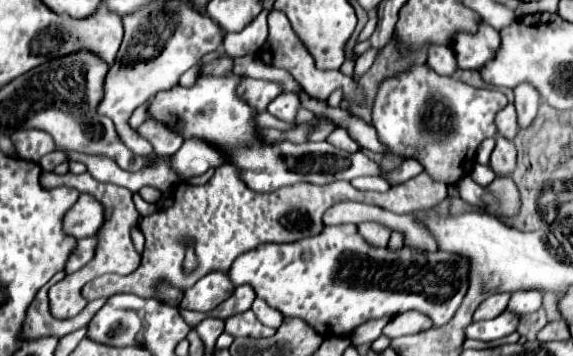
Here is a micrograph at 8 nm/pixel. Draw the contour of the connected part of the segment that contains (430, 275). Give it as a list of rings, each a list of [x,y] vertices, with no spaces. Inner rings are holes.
[[[328,225],[324,227],[324,231],[316,237],[308,237],[308,239],[300,239],[296,243],[262,243],[260,247],[240,255],[236,259],[236,263],[232,263],[232,271],[228,271],[228,277],[234,285],[250,285],[256,293],[256,297],[264,299],[270,307],[278,309],[284,317],[300,317],[304,319],[312,329],[316,329],[316,333],[320,333],[322,337],[329,338],[332,336],[346,336],[351,334],[358,326],[371,319],[377,319],[381,317],[394,317],[404,313],[404,307],[408,309],[414,309],[414,311],[420,311],[424,315],[428,315],[436,327],[448,323],[452,319],[452,315],[456,313],[458,305],[462,303],[466,291],[468,291],[468,259],[460,257],[460,255],[452,255],[452,253],[446,253],[446,251],[416,251],[416,249],[410,249],[410,247],[402,247],[402,249],[388,249],[388,247],[372,247],[370,243],[366,243],[366,239],[362,239],[362,235],[358,235],[358,227],[356,225]]]

